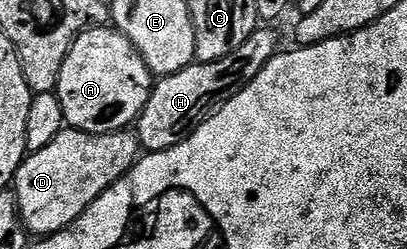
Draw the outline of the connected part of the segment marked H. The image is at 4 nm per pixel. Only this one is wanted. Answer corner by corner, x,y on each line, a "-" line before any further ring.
257,28
230,56
213,62
196,62
173,74
163,75
153,85
152,95
144,110
134,123
134,133
143,149
168,150
187,138
205,118
229,102
235,94
242,92
246,84
266,68
266,64
281,49
280,38
272,28

